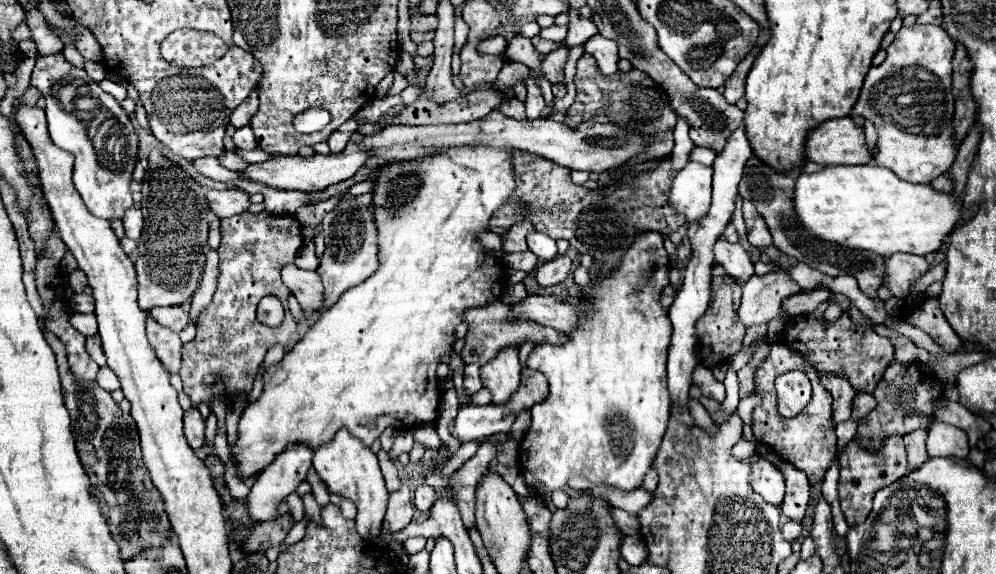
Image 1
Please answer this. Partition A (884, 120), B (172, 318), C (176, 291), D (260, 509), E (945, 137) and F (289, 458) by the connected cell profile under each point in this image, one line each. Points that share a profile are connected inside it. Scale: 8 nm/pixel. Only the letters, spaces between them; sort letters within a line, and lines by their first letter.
A E
B
C
D F

